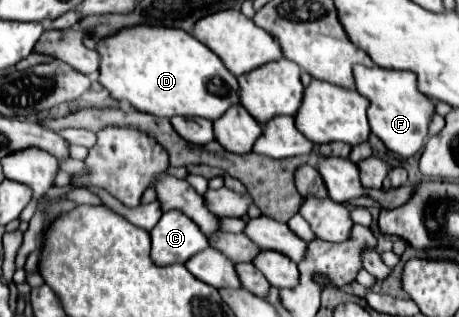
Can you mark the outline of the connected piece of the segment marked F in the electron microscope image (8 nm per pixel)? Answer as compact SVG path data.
M354 66L354 80L356 90L370 100L368 110L370 128L384 142L384 146L402 158L410 158L418 150L422 150L428 138L428 126L436 112L436 104L418 90L416 74L402 70L388 70L380 66L374 68Z

